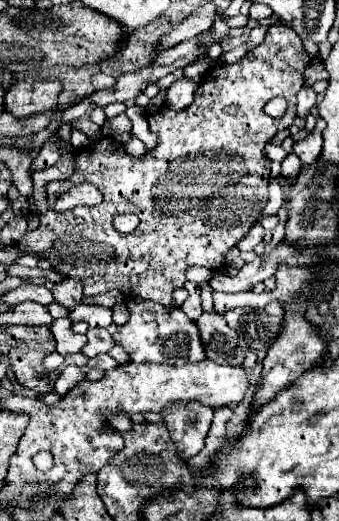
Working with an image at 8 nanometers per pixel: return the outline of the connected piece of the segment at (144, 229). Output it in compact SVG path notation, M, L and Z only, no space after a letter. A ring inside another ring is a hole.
M280 24L270 26L264 42L248 52L244 58L234 64L218 64L204 74L198 90L194 92L194 102L176 112L162 108L154 114L148 114L150 130L160 136L158 146L144 154L144 158L128 158L124 146L115 149L115 156L108 156L108 138L102 138L96 146L84 148L76 154L76 170L68 180L48 184L48 212L40 216L40 226L34 232L26 232L20 240L24 254L38 254L50 262L52 270L62 276L80 278L84 282L84 294L104 294L118 290L124 296L142 296L164 306L172 306L172 292L186 282L186 270L190 266L206 266L210 270L220 270L224 254L236 246L256 222L258 214L268 202L266 188L270 182L270 160L266 158L264 146L272 136L288 126L296 118L296 92L304 84L304 70L310 64L310 56L302 48L300 36ZM284 96L288 100L286 114L282 118L270 118L264 114L264 104L274 98ZM92 182L104 194L102 204L98 206L78 206L68 212L54 212L58 194L70 190L74 184ZM244 186L254 188L254 196L244 196ZM122 212L132 212L140 218L138 228L132 234L118 234L112 226L112 218Z

